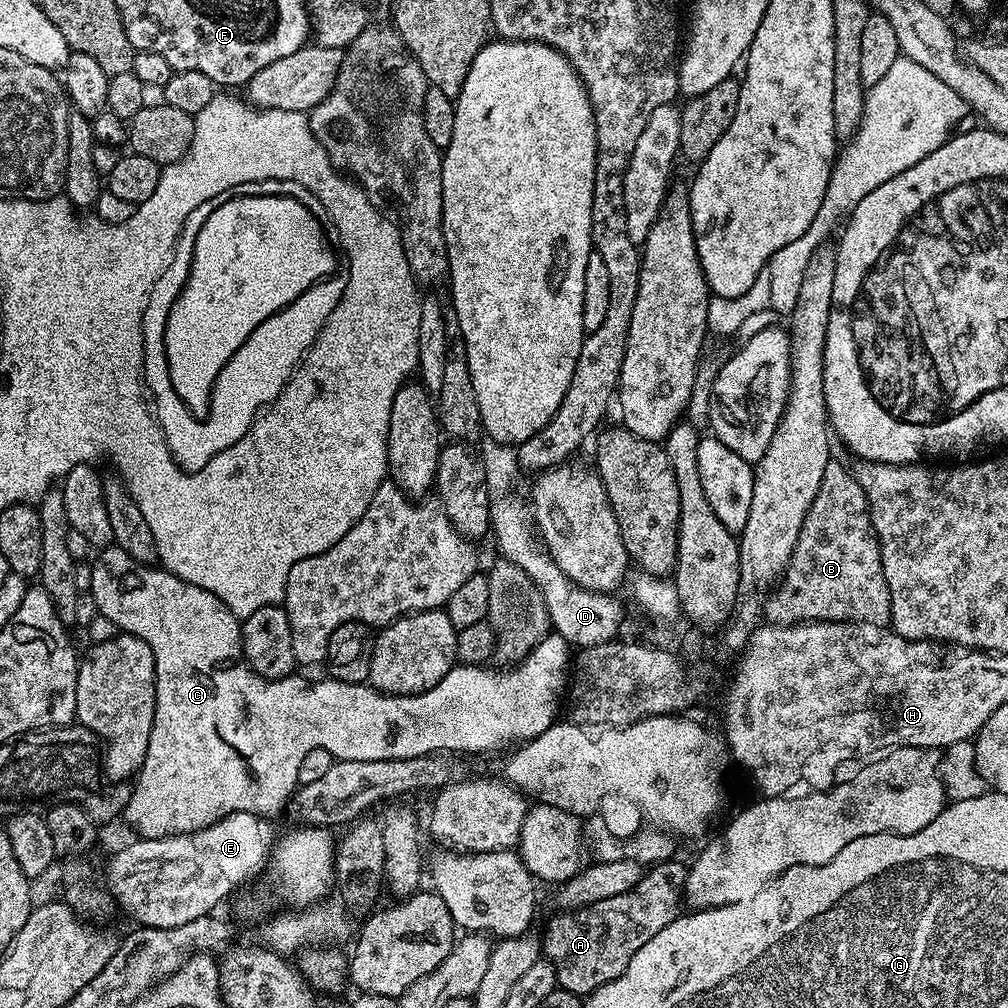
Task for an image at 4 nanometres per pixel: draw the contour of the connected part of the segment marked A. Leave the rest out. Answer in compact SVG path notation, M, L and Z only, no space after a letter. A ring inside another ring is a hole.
M673 858L663 860L660 864L653 864L645 871L644 877L638 882L638 886L626 890L624 894L614 894L614 898L602 898L602 902L594 902L590 906L561 911L559 913L561 916L556 916L549 922L548 929L542 932L542 952L556 968L556 982L559 987L564 988L567 992L573 992L575 996L587 998L594 990L606 986L606 982L614 982L614 978L618 978L626 970L626 966L630 966L630 958L634 958L634 954L638 954L638 950L642 950L642 946L646 946L646 942L650 942L650 938L654 938L654 934L658 934L658 930L670 926L670 922L674 922L677 916L681 915L680 903L683 905L686 900L688 868L685 865L680 865L678 861L679 859Z

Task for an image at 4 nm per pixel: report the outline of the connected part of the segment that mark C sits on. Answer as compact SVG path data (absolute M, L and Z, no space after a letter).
M109 546L99 553L91 561L92 578L90 591L96 603L97 613L110 622L121 633L137 636L146 641L156 659L156 705L154 706L154 726L150 730L150 746L146 746L146 758L142 762L140 771L132 784L130 802L126 806L123 819L133 828L135 835L143 839L166 838L167 836L181 836L184 832L197 832L214 822L218 822L223 816L229 816L235 812L253 812L261 818L275 817L275 812L285 811L286 805L295 794L300 779L298 770L302 766L302 758L310 754L310 750L322 748L327 752L339 753L340 743L344 740L344 731L347 730L347 720L360 720L360 736L366 743L376 744L384 754L407 754L408 756L430 756L433 754L453 754L452 752L492 752L495 748L504 748L507 744L515 745L517 742L527 742L538 738L547 728L557 723L556 716L562 712L562 701L566 696L566 689L570 684L570 669L574 663L574 648L566 642L566 638L549 634L534 646L525 660L519 661L515 666L501 667L501 672L495 672L492 666L478 664L461 664L453 666L444 677L430 690L415 692L409 696L387 696L373 688L371 683L351 684L350 682L338 682L331 678L324 680L303 680L300 674L290 675L281 680L268 680L265 676L259 676L254 669L249 668L244 659L244 643L240 637L241 621L224 605L217 596L178 578L173 572L160 566L149 566L130 558L126 550Z

